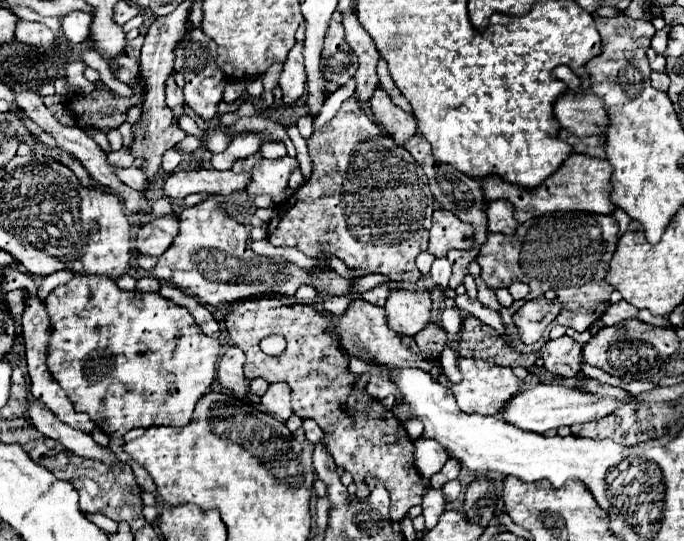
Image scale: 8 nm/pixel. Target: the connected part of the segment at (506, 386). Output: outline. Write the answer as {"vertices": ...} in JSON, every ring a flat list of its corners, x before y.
{"vertices":[[458,357,458,369,460,369,460,373,462,373,462,381,454,383,454,381,448,379,446,373,440,375,438,381,440,381,440,385,448,387,448,389,454,393,456,403,458,403,460,411,464,411,464,413,496,415,496,413,506,405,506,401,522,389,522,381,512,373,510,367,496,367,496,365,490,363,490,361]]}

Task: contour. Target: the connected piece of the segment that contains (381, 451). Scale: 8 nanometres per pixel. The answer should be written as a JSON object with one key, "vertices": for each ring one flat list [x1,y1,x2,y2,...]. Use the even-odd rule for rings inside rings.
{"vertices":[[254,297,248,301,240,301,232,305,226,315,226,329,230,339,236,347,240,347,246,355,244,371,248,379,262,377,268,383,286,381,292,389,292,409,298,417,314,419,324,431,324,443,328,453,332,455,334,463,344,467,354,483,364,489,358,495,368,495,366,477,378,479,390,493,390,519,402,521,410,507,422,503,422,493,426,481,420,477,414,465,414,445,398,419,394,419,392,411,384,409,378,401,360,401,356,399,356,413,348,415,350,411,340,411,334,405,340,395,354,395,362,397,358,391,352,389,356,377,352,377,348,369,348,355,340,349,338,337,332,335,332,319,318,313,312,307,304,305,282,305,274,297],[270,333,278,333,286,339,286,351,278,357,266,357,258,347,260,339]]}

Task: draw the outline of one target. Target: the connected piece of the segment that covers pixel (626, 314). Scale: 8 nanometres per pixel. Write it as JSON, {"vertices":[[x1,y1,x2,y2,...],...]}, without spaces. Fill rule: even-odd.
{"vertices":[[620,301,620,303,614,303,606,309,606,313,602,315,602,323,604,325,616,325,620,321,626,321,626,319,634,319,638,315,638,309,632,307,628,301]]}

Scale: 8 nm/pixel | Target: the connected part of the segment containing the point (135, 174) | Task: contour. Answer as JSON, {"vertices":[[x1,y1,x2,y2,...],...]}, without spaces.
{"vertices":[[112,165,112,169,114,169,114,173,118,175,118,179,120,179,122,183,130,185,132,189,142,191,142,189,148,187,144,173,142,173,140,169,136,169,136,167,126,167,126,169,124,169,124,167,114,167,114,165]]}

